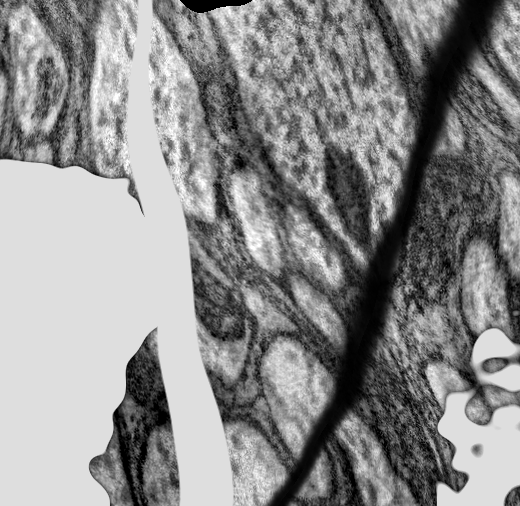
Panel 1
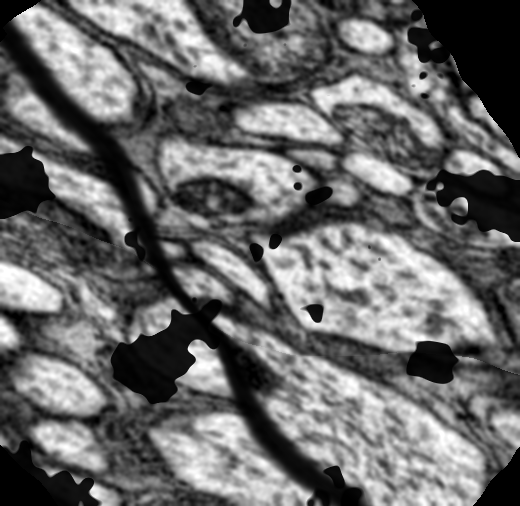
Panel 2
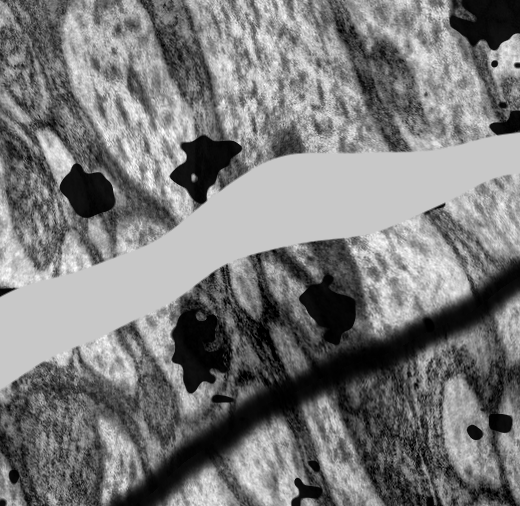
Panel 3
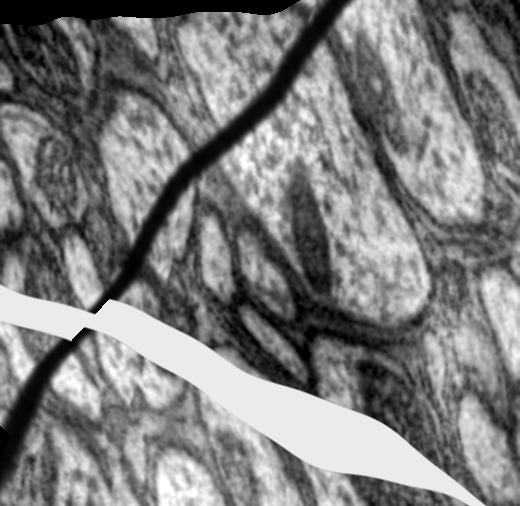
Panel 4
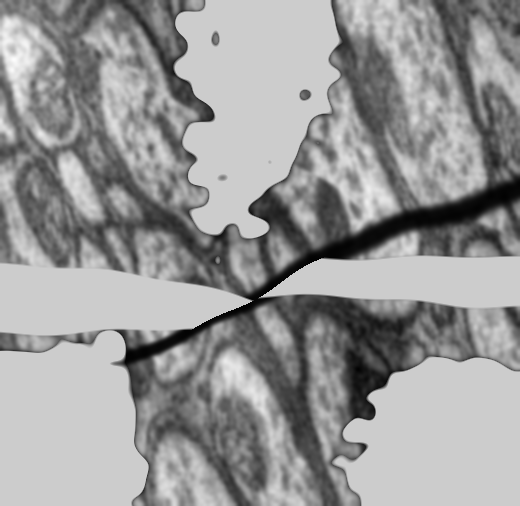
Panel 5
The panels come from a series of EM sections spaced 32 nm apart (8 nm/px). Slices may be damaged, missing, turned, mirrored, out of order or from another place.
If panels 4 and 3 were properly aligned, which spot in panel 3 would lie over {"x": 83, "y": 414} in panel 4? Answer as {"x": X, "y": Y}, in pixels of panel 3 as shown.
{"x": 120, "y": 395}

